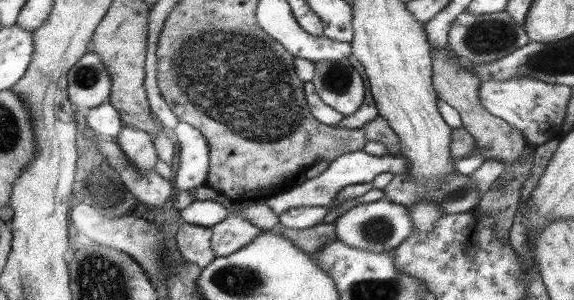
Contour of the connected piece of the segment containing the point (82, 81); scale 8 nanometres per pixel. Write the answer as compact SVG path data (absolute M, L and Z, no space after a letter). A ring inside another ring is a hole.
M94 52L82 54L66 77L67 99L83 112L108 102L110 77Z

